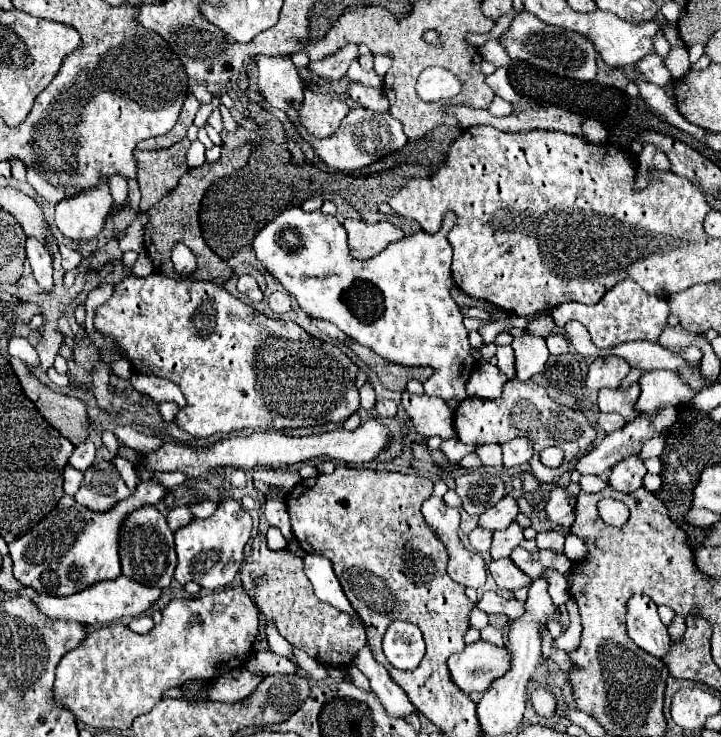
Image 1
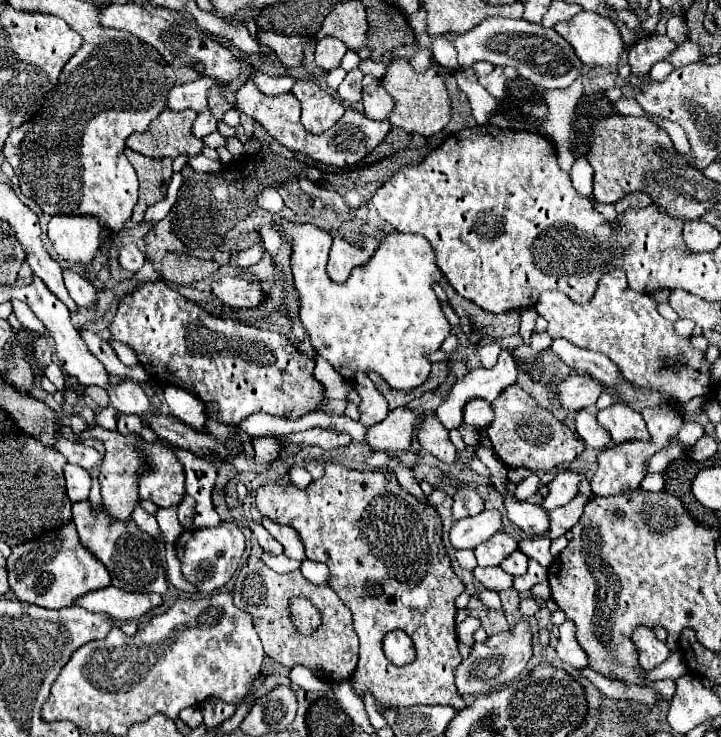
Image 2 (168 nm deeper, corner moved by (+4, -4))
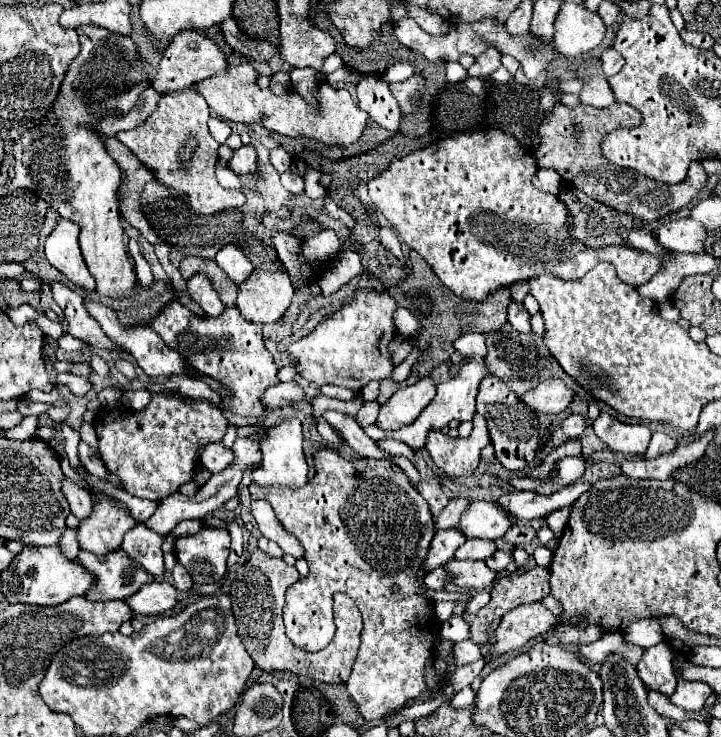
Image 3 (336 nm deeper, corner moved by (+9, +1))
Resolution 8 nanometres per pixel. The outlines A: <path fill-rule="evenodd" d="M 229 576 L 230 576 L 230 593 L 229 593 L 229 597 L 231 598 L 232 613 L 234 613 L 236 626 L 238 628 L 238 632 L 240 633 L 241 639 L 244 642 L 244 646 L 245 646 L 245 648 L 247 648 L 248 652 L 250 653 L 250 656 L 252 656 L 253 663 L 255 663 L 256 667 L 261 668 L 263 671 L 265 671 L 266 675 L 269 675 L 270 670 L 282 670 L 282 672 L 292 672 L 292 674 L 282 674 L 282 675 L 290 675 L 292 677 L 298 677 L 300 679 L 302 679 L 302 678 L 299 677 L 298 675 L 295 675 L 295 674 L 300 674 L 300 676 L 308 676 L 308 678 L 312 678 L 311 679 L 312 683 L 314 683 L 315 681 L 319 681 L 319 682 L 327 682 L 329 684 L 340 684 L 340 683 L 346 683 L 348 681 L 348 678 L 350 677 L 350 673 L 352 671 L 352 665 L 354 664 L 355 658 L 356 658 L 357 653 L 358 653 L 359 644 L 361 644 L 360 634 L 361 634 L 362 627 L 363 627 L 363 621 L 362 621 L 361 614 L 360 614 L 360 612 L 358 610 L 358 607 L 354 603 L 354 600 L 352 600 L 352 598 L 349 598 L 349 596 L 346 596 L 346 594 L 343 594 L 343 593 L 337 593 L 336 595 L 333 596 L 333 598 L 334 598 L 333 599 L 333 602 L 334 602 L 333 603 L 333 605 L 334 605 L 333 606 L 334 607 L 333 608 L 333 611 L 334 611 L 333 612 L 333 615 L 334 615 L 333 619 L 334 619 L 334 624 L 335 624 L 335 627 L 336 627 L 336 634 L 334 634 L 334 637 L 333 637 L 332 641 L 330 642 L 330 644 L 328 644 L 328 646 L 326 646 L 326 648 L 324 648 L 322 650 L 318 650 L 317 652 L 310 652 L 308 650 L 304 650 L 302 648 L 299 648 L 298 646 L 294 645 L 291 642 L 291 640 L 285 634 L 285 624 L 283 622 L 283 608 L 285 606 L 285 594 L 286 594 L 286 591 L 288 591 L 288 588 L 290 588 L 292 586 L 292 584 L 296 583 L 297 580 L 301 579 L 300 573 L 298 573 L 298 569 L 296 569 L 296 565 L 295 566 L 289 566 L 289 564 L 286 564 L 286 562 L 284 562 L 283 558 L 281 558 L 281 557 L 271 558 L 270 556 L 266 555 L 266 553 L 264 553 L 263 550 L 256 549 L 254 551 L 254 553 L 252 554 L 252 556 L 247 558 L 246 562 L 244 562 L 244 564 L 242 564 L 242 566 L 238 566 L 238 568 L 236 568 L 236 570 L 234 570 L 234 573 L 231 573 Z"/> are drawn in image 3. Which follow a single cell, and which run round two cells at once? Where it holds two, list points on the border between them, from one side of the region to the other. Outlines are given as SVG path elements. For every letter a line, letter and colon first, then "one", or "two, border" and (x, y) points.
A: one

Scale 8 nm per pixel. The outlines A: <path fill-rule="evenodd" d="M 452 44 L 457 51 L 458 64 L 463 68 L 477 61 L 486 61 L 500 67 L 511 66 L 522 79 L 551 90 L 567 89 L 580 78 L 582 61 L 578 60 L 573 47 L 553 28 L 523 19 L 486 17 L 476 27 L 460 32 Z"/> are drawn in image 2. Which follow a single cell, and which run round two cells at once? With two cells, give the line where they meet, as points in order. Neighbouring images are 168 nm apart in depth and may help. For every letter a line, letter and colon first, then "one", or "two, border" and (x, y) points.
A: one

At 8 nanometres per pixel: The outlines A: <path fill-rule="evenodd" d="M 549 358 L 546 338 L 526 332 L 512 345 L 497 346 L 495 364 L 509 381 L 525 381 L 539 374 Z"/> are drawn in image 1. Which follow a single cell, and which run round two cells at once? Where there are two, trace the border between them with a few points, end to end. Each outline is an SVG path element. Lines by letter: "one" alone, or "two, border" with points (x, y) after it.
A: two, border (512, 345), (515, 362), (516, 379)

